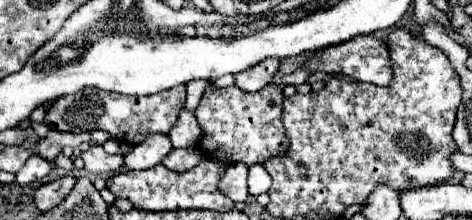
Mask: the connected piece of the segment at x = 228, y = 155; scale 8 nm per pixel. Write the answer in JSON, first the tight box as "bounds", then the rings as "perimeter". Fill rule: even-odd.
{"bounds":[194,82,290,166],"perimeter":[[[210,82],[200,98],[198,108],[194,110],[202,130],[202,138],[196,142],[196,148],[204,154],[204,158],[212,158],[224,164],[242,162],[246,166],[262,164],[268,158],[286,154],[290,142],[282,126],[282,102],[284,90],[276,82],[270,82],[254,94],[244,92],[238,86],[216,88]]]}

